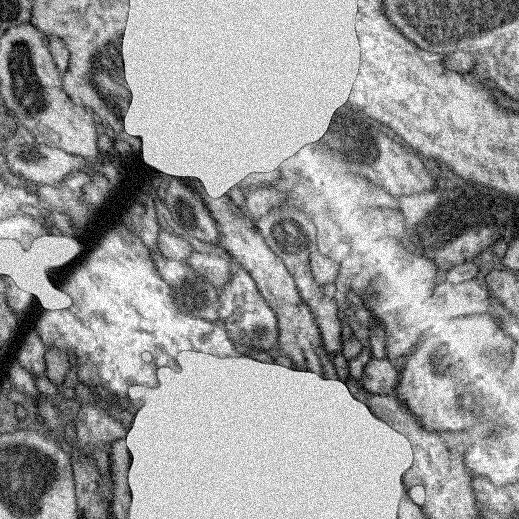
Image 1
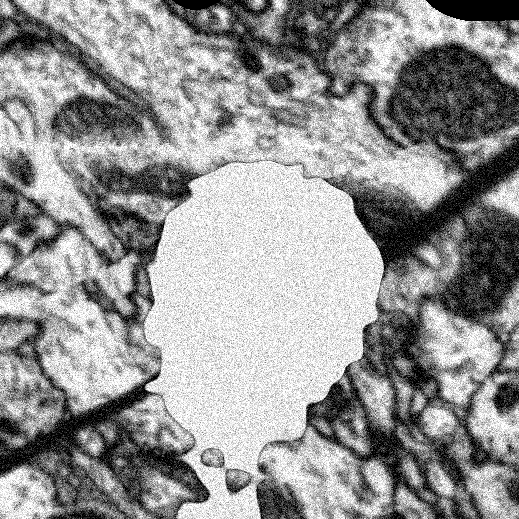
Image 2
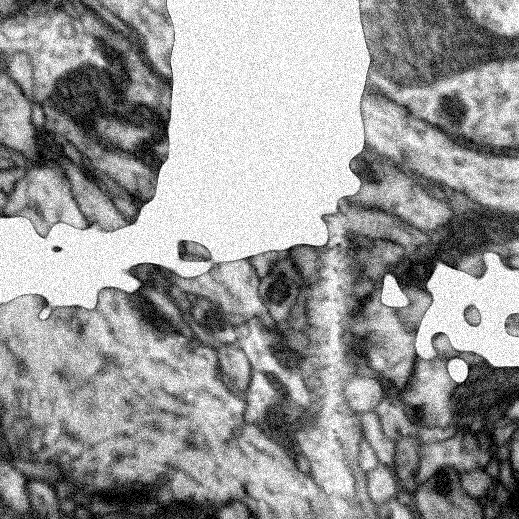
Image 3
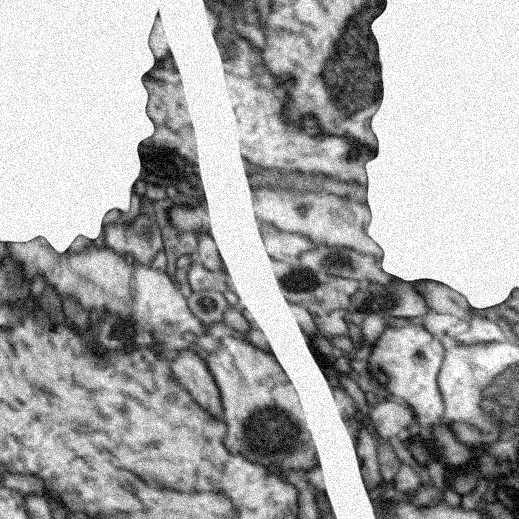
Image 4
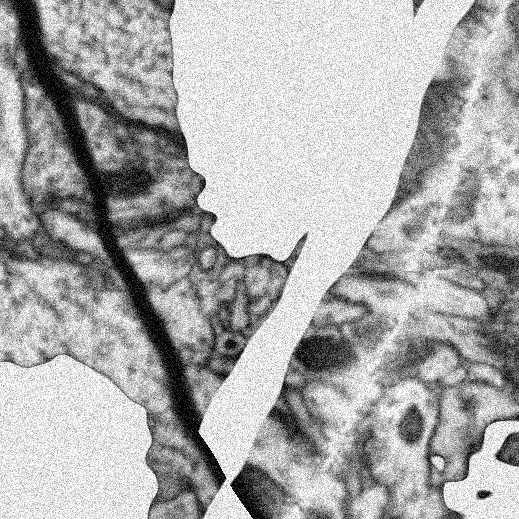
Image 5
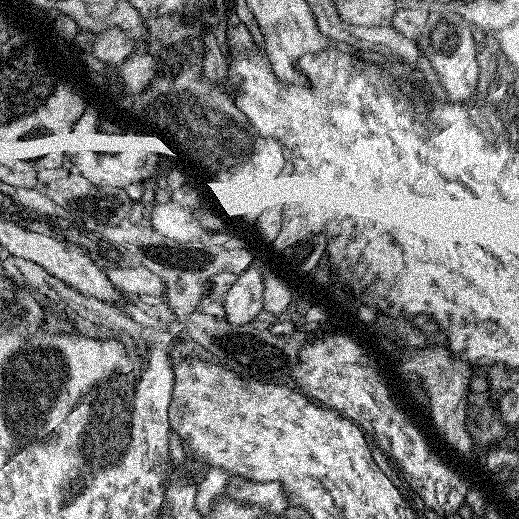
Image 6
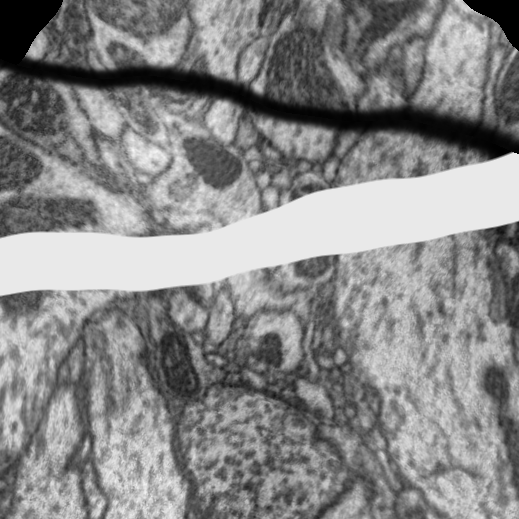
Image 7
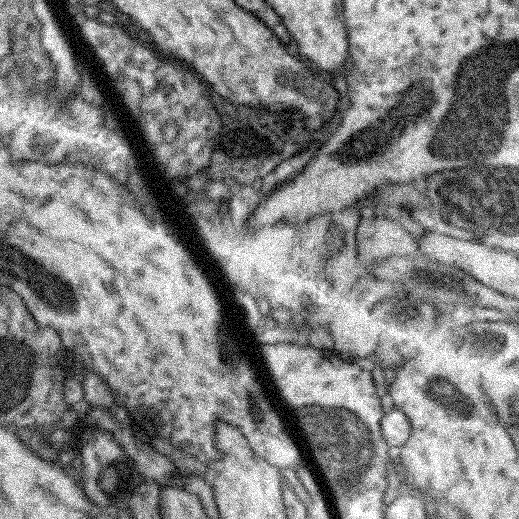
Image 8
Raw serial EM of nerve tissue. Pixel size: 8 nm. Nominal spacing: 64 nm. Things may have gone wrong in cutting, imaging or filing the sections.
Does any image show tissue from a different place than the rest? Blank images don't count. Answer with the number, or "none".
none

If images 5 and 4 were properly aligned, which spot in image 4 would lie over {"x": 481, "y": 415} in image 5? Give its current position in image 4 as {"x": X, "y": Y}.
{"x": 490, "y": 360}

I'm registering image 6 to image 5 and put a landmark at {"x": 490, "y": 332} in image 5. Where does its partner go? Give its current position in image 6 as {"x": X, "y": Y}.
{"x": 8, "y": 215}

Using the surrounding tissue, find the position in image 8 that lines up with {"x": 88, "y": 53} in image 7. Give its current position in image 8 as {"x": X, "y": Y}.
{"x": 505, "y": 321}

